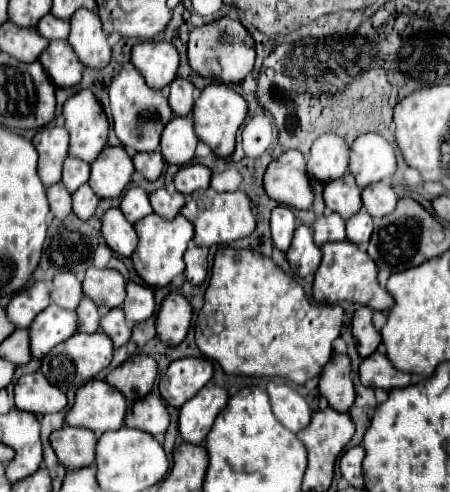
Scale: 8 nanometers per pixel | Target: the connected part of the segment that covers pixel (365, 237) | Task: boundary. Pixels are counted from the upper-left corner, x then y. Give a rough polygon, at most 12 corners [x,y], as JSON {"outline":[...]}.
{"outline":[[361,209],[347,219],[347,239],[365,245],[373,217]]}

